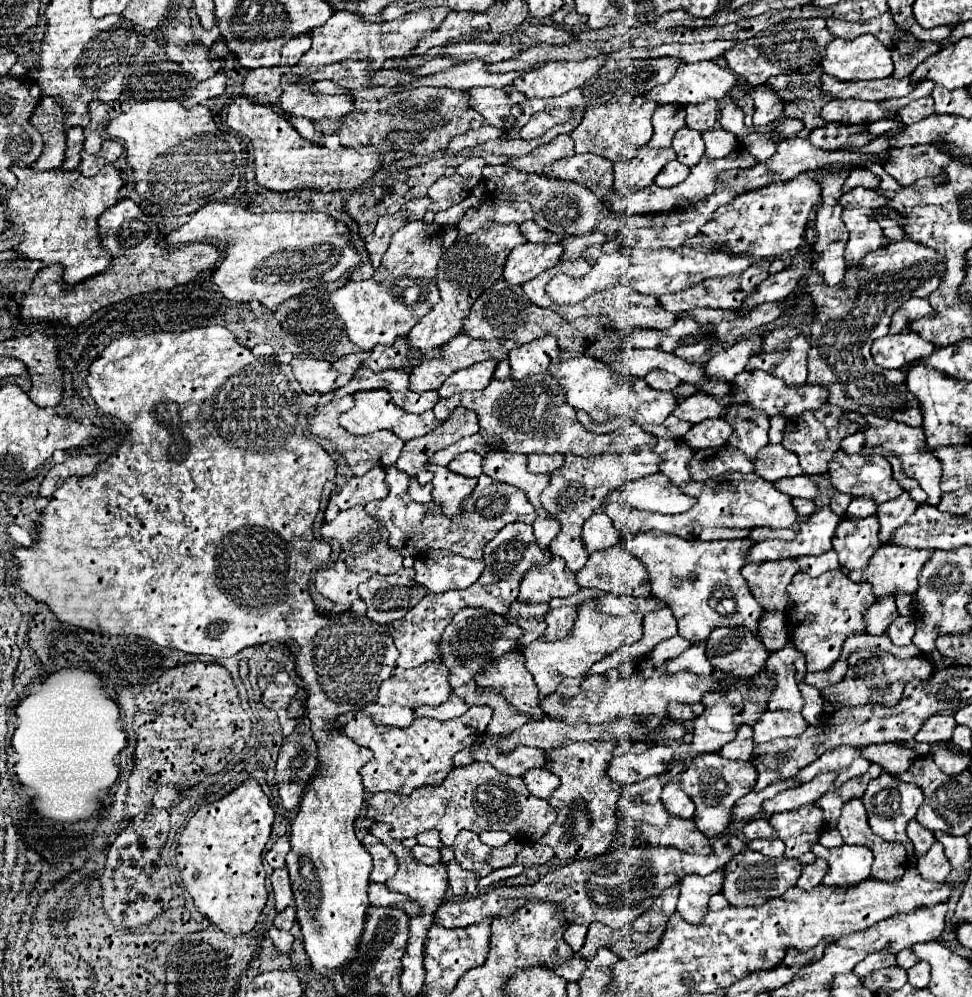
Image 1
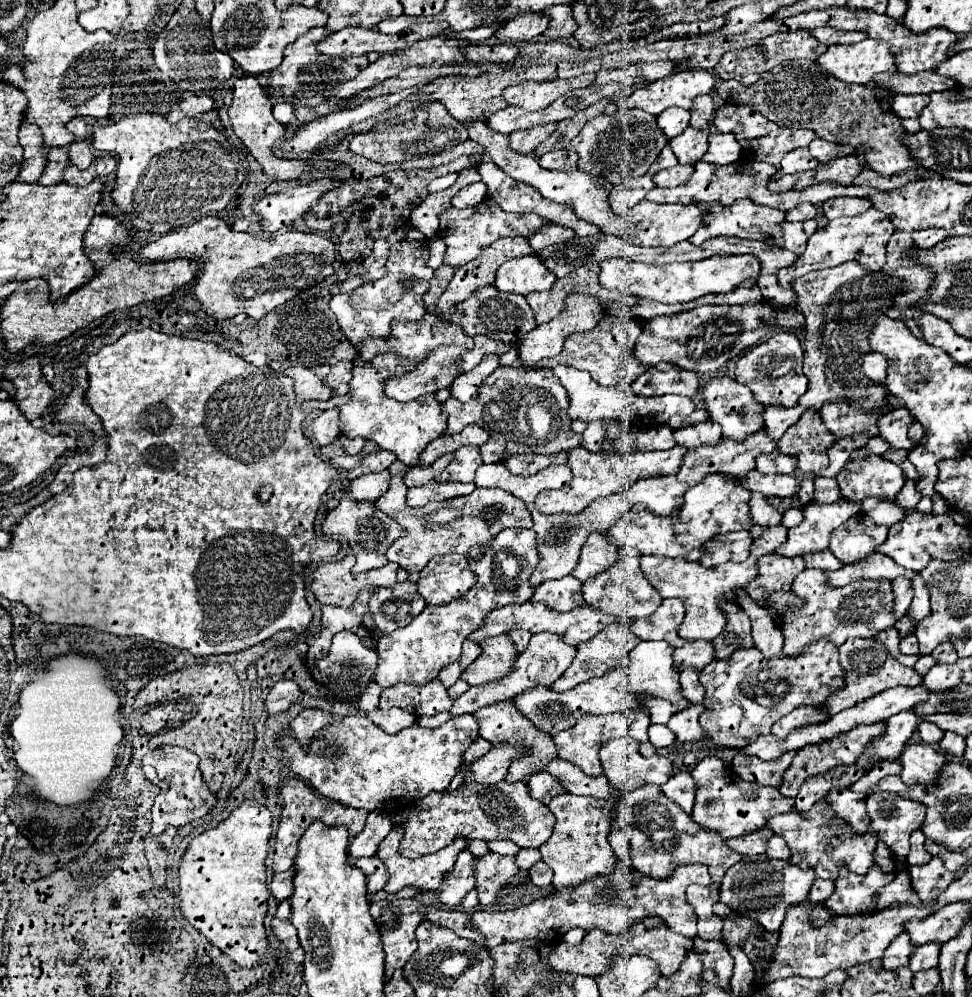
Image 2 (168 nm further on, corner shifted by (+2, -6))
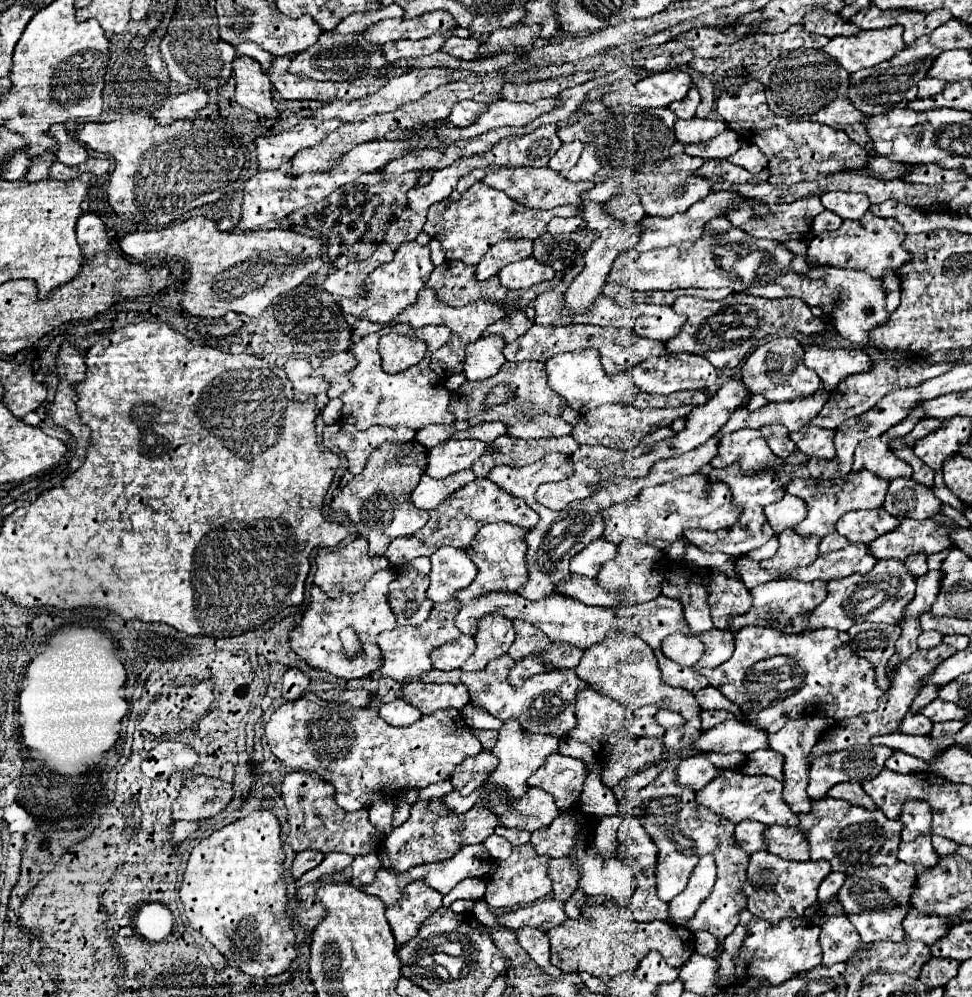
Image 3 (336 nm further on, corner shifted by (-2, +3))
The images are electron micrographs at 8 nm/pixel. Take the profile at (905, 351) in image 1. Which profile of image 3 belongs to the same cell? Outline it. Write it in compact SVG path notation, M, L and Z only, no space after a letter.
M805 345L803 361L809 369L813 369L821 381L823 387L833 391L841 381L845 381L849 375L863 373L873 365L869 353L863 347L821 347L821 345Z

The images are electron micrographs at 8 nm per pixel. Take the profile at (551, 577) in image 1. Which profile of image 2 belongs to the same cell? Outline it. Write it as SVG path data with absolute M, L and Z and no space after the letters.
M563 576L559 580L547 580L535 588L535 594L531 596L531 600L543 602L551 610L559 610L559 612L573 610L575 606L583 604L581 582L573 576Z

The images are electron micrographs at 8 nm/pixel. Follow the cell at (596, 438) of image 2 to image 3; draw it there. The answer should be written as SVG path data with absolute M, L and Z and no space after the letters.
M609 403L609 405L601 405L597 409L587 411L585 415L581 415L579 423L573 427L571 437L575 441L579 441L579 445L605 445L605 447L613 447L613 449L623 449L623 451L631 451L633 447L639 445L639 441L649 435L651 431L657 431L661 427L671 427L671 423L677 417L687 417L691 409L635 409L623 403Z

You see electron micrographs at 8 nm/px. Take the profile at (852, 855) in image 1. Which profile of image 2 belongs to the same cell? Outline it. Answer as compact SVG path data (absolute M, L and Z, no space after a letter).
M841 866L835 890L825 900L825 906L835 914L859 914L863 912L863 906L871 906L871 898L877 890L893 878L895 876L883 874L879 866L871 866L867 874L853 874L847 866Z

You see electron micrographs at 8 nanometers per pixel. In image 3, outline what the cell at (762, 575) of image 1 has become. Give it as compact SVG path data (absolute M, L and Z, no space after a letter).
M793 529L779 533L779 551L773 559L763 561L761 565L769 573L789 573L795 567L811 565L817 559L821 537L801 537Z

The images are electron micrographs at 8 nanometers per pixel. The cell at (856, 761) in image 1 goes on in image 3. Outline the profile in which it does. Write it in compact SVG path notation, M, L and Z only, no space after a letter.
M925 685L923 689L921 689L921 693L919 693L919 697L913 701L913 705L911 705L911 711L913 713L917 713L919 709L923 709L925 705L929 705L931 701L935 701L937 699L937 693L939 693L939 685Z

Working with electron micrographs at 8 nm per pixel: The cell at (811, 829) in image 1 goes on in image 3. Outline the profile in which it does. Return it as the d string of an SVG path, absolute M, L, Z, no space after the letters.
M827 797L821 801L813 801L813 811L801 813L799 819L801 819L799 829L807 831L807 839L811 845L811 859L829 861L833 871L853 875L857 871L863 871L875 865L893 867L899 861L897 847L901 843L903 823L887 819L881 809L869 811L857 805L851 805L847 801L835 801Z

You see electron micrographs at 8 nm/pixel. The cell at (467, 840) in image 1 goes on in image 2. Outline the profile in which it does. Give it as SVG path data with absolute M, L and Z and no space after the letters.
M487 852L483 856L475 856L475 880L477 880L477 894L479 902L483 906L491 906L497 900L497 894L501 886L511 882L515 878L515 884L521 884L527 880L527 872L519 870L515 866L513 856L501 856L495 852Z

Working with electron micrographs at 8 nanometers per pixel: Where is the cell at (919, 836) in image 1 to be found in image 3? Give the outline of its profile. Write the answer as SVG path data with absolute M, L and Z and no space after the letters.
M921 835L915 841L901 841L899 845L899 853L897 853L899 861L903 863L911 863L911 865L923 865L925 869L931 869L937 865L939 857L935 855L935 849L931 845L931 837L929 835Z

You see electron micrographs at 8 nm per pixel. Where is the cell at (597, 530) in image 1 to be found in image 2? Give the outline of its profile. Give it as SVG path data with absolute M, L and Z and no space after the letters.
M593 532L583 544L579 562L571 574L581 582L585 582L587 578L607 570L607 566L611 566L615 558L617 558L617 548L609 544L601 532Z

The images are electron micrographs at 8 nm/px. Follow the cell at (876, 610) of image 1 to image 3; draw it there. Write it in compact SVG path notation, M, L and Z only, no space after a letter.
M917 553L907 557L905 561L907 569L911 569L911 573L915 573L915 577L921 577L923 573L927 573L927 555L925 553Z

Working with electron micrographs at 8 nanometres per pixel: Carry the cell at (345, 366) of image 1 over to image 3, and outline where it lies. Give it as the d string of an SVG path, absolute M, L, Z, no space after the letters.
M343 351L343 353L337 353L337 355L331 355L331 357L323 359L321 365L315 369L315 373L321 375L331 385L327 392L330 399L338 398L351 388L351 382L347 375L353 367L355 367L353 355L349 351Z

